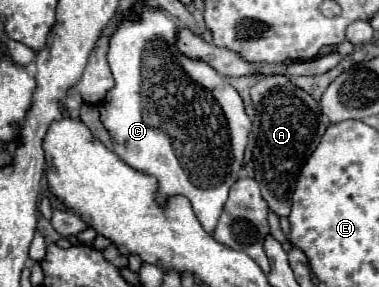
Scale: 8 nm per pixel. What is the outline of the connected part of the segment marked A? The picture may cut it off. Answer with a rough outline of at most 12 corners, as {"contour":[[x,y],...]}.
{"contour":[[286,75],[250,89],[256,181],[288,217],[326,125]]}

